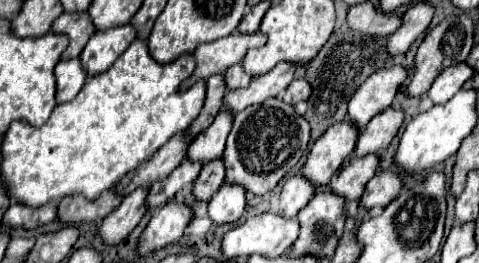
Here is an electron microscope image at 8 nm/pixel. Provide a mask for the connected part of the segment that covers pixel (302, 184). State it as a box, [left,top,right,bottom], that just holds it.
[280,172,316,218]

